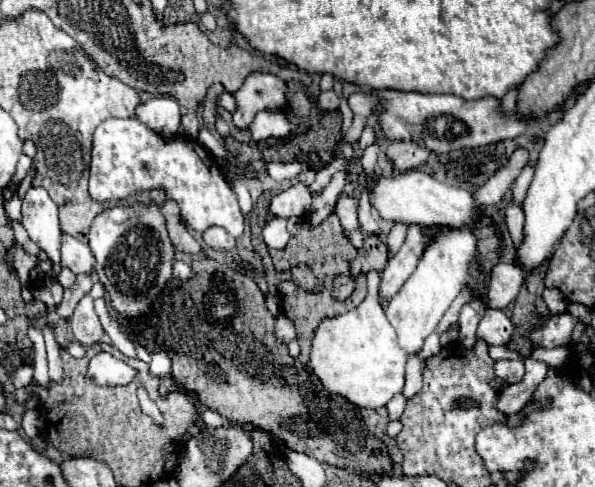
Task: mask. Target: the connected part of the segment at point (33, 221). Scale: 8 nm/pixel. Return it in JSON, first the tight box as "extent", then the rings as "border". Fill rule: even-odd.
{"extent":[21,186,61,282],"border":[[[37,186],[29,188],[23,198],[21,208],[21,224],[25,226],[29,238],[39,244],[41,250],[47,252],[47,256],[53,260],[53,272],[46,276],[44,282],[55,282],[61,270],[59,266],[59,218],[57,218],[57,204],[49,198],[47,190]]]}

